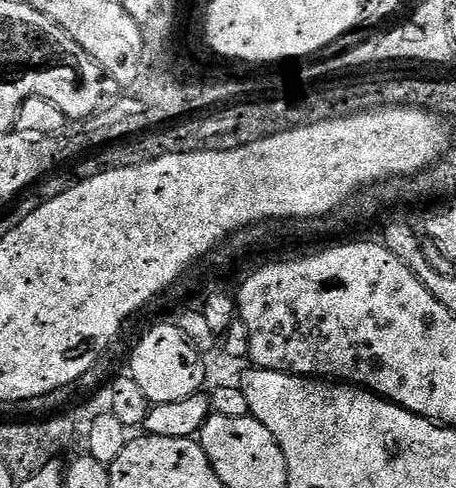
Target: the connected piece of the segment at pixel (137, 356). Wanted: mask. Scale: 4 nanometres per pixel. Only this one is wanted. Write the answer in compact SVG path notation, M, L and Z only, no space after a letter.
M173 321L154 326L138 342L130 358L129 377L140 384L144 396L153 405L172 404L176 400L188 400L188 396L199 393L206 382L206 366L203 355L184 336L184 332Z

